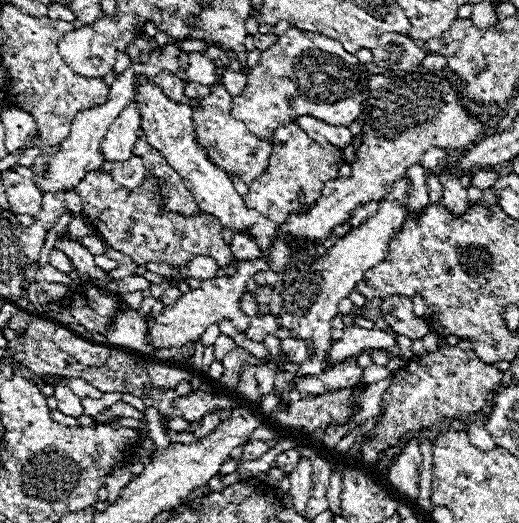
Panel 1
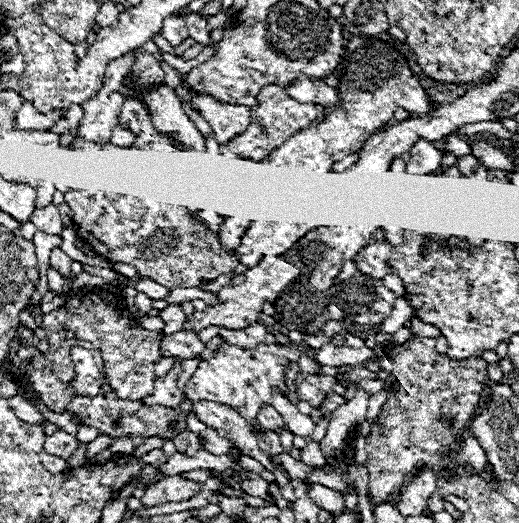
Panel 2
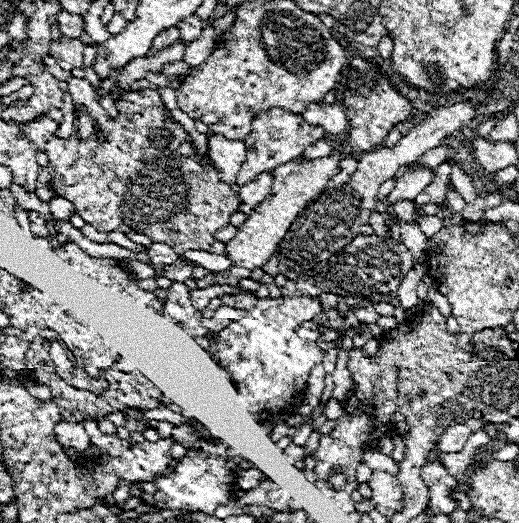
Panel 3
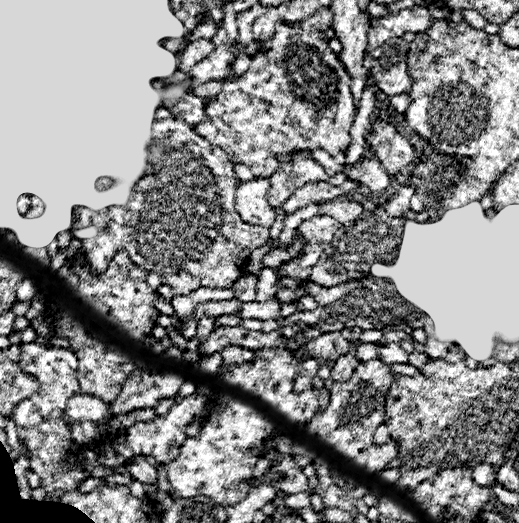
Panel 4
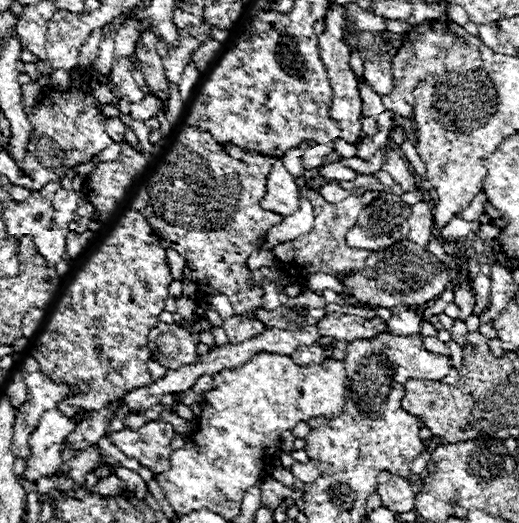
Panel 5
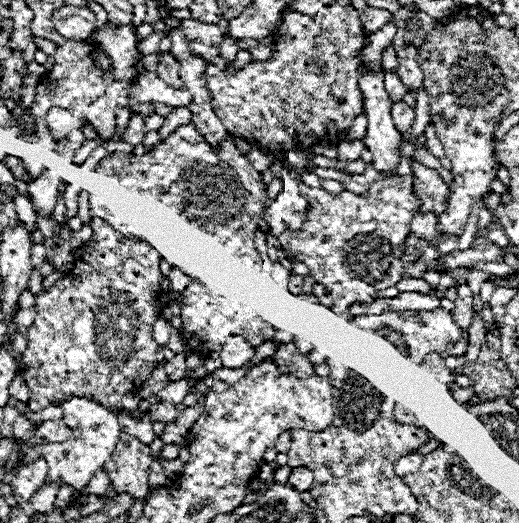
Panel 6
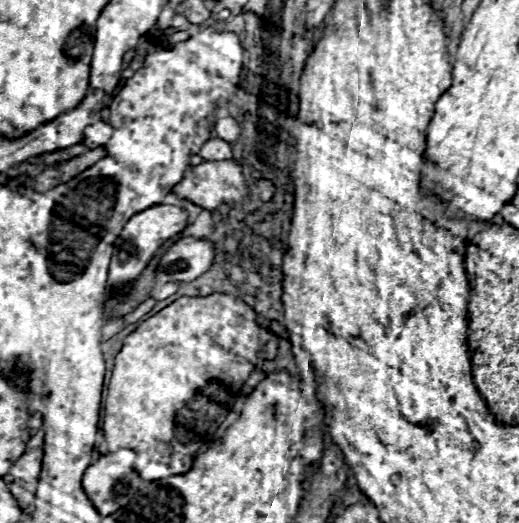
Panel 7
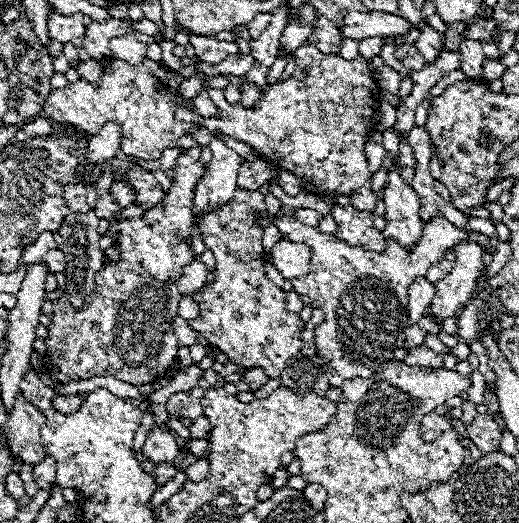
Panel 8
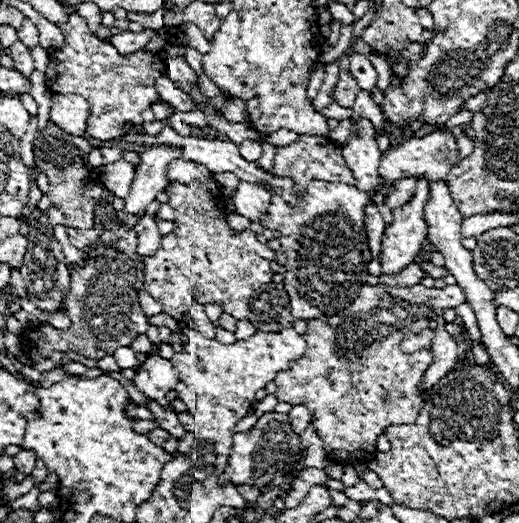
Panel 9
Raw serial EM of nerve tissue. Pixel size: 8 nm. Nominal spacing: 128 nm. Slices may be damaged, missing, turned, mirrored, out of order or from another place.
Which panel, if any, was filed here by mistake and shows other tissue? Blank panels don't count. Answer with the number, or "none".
7

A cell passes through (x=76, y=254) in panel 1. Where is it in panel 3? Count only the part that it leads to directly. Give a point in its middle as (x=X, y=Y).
(x=39, y=225)

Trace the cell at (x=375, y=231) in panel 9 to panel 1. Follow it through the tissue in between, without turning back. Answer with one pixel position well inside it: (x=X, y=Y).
(x=455, y=197)

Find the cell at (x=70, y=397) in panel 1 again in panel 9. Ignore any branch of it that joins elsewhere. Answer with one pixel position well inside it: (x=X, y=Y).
(x=25, y=460)

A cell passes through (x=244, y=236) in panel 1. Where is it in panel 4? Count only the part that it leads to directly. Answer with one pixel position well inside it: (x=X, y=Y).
(x=311, y=194)

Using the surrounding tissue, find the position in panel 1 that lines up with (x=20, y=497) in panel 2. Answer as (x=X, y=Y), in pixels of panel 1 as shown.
(x=28, y=455)

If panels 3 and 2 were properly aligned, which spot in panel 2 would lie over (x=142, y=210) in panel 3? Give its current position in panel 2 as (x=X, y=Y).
(x=157, y=248)

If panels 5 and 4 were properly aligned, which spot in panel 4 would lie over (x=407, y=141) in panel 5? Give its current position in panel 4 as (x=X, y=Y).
(x=397, y=162)

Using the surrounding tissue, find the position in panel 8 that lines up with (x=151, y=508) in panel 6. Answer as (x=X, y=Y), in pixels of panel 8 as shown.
(x=172, y=494)

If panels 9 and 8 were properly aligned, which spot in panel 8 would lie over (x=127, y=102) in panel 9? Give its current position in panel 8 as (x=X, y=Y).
(x=180, y=132)

